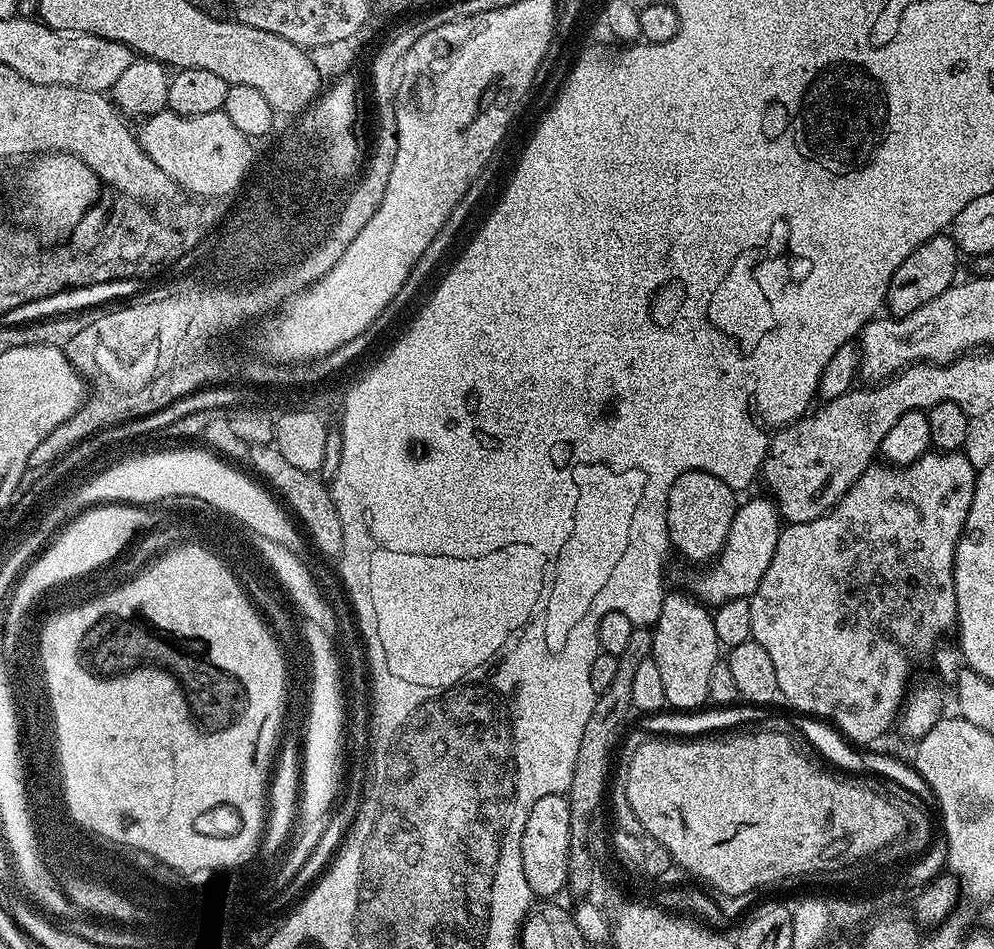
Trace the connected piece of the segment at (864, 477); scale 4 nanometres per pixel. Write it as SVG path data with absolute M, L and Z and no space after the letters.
M929 450L924 455L917 458L913 464L905 464L903 466L889 466L884 462L873 463L872 467L865 470L854 482L854 486L850 486L850 490L845 493L833 508L828 512L823 512L818 518L814 518L814 522L802 522L801 524L788 524L781 527L780 537L778 538L778 546L774 546L774 558L770 558L770 566L766 566L766 574L762 574L762 582L758 582L758 590L748 600L750 606L750 626L752 627L752 639L764 647L766 654L770 654L771 660L774 662L774 674L778 674L778 686L780 687L781 697L786 701L789 700L793 704L795 711L800 714L807 714L811 717L823 718L825 721L831 722L853 745L868 746L871 740L880 740L888 731L893 731L894 725L897 723L898 717L904 707L904 701L910 691L910 683L908 679L912 676L912 663L915 660L923 658L927 652L932 652L936 648L936 643L956 628L956 591L954 590L954 554L956 553L956 543L962 534L962 526L966 522L966 514L970 510L970 502L974 498L974 486L976 485L976 477L978 475L977 465L972 465L970 461L964 457L963 451L958 452L942 452L939 450Z

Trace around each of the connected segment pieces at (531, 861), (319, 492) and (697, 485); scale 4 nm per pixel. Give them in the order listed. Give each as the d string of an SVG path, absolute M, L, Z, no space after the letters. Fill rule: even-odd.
M546 794L546 798L538 798L538 802L534 802L534 806L530 810L530 818L526 818L526 830L522 830L522 870L526 874L526 882L530 882L530 890L532 891L533 897L544 898L540 896L552 896L548 898L556 898L560 891L565 891L568 882L568 855L570 854L570 806L568 805L567 795L564 794Z
M264 446L257 452L260 452L256 456L257 470L269 480L267 483L275 489L279 499L291 509L302 528L304 523L303 531L310 537L311 547L313 544L322 555L330 556L329 558L339 557L342 550L342 518L338 518L338 510L332 501L329 485L321 480L319 475L298 470L298 466L290 466L290 462L282 458L282 454L275 446Z
M683 472L682 475L674 482L674 486L670 486L670 494L668 495L668 509L664 515L664 523L666 525L666 535L668 543L673 549L676 548L688 560L704 560L700 562L711 562L715 560L716 555L722 550L722 546L726 542L726 534L730 534L730 522L734 522L734 514L738 507L737 493L732 491L730 486L726 486L726 482L722 478L714 478L714 474L709 472Z

